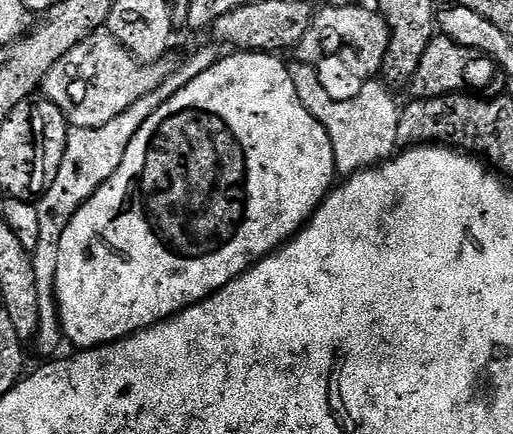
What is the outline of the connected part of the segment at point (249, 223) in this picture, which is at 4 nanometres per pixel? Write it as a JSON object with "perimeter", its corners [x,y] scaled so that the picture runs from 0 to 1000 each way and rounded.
{"perimeter":[[[460,118],[456,124],[437,127],[411,159],[376,180],[281,281],[251,329],[242,369],[220,406],[150,484],[119,544],[107,650],[115,742],[133,795],[148,793],[148,804],[175,806],[195,802],[201,793],[222,793],[263,765],[296,756],[300,747],[310,747],[331,728],[343,728],[347,719],[374,710],[378,700],[390,700],[419,673],[431,671],[441,654],[454,650],[472,627],[503,608],[513,592],[550,571],[622,482],[655,422],[649,327],[641,327],[634,290],[626,290],[626,281],[618,281],[618,272],[610,272],[610,263],[602,263],[595,244],[587,244],[587,226],[579,226],[579,198],[571,198],[565,154],[544,138],[550,136],[542,127],[519,120]]]}

